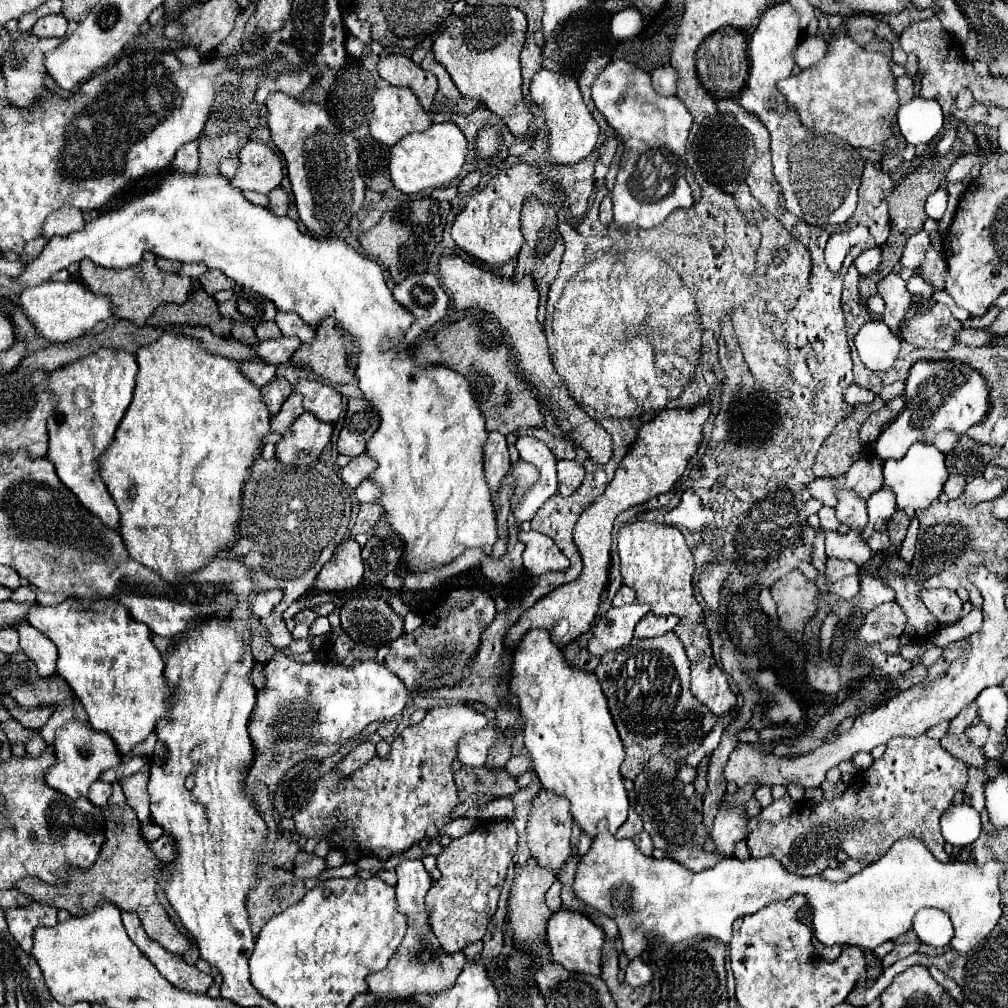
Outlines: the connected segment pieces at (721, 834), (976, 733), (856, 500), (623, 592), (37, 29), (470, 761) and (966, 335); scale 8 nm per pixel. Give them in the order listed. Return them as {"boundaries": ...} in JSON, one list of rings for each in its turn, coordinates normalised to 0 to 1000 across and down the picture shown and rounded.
{"boundaries":[[[[715,800],[711,810],[709,810],[709,815],[707,815],[705,831],[711,839],[711,845],[727,849],[729,837],[733,833],[741,831],[741,812],[739,812],[739,808],[731,802]]],[[[969,716],[969,718],[961,720],[961,722],[957,724],[957,728],[959,728],[959,732],[961,732],[969,742],[975,742],[975,738],[979,736],[979,730],[981,730],[981,722],[979,722],[975,716]]],[[[832,488],[830,500],[830,514],[832,518],[840,520],[844,526],[856,526],[860,522],[861,509],[858,496],[848,488]]],[[[618,579],[608,593],[608,601],[618,601],[618,599],[626,599],[626,597],[630,597],[630,587]]],[[[51,14],[51,16],[45,16],[41,20],[35,22],[31,34],[39,36],[39,38],[63,38],[64,36],[64,30],[66,30],[66,20],[63,14]]],[[[483,720],[471,728],[463,728],[455,734],[455,756],[459,760],[475,762],[481,758],[485,744],[493,736],[493,726]]],[[[959,325],[959,327],[953,329],[953,333],[949,333],[949,337],[953,341],[959,341],[959,343],[979,343],[979,341],[985,341],[987,333],[977,329],[977,325],[973,325],[973,327]]]]}

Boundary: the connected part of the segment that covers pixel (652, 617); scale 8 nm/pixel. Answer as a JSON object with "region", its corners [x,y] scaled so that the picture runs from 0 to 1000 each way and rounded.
{"region":[[[648,607],[640,609],[630,621],[630,633],[652,633],[666,627],[672,619],[672,611],[652,611]]]}

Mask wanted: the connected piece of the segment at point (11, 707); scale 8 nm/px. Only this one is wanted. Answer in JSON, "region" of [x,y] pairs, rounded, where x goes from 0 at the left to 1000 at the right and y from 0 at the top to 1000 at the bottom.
{"region":[[[3,690],[3,694],[1,694],[1,698],[3,698],[3,702],[7,702],[9,706],[11,706],[11,710],[15,712],[15,714],[19,714],[25,722],[29,722],[29,724],[41,724],[43,720],[45,720],[45,716],[51,712],[51,708],[53,708],[53,700],[41,700],[41,702],[23,702],[23,700],[19,700],[11,690]]]}

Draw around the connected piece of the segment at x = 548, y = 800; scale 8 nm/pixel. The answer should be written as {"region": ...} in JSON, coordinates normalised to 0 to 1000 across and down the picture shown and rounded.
{"region":[[[537,782],[533,790],[527,796],[527,806],[525,806],[525,815],[523,815],[523,837],[527,843],[527,849],[535,853],[537,859],[547,861],[549,865],[555,865],[561,853],[566,847],[566,806],[564,806],[564,794],[559,790],[553,790],[547,784]]]}

